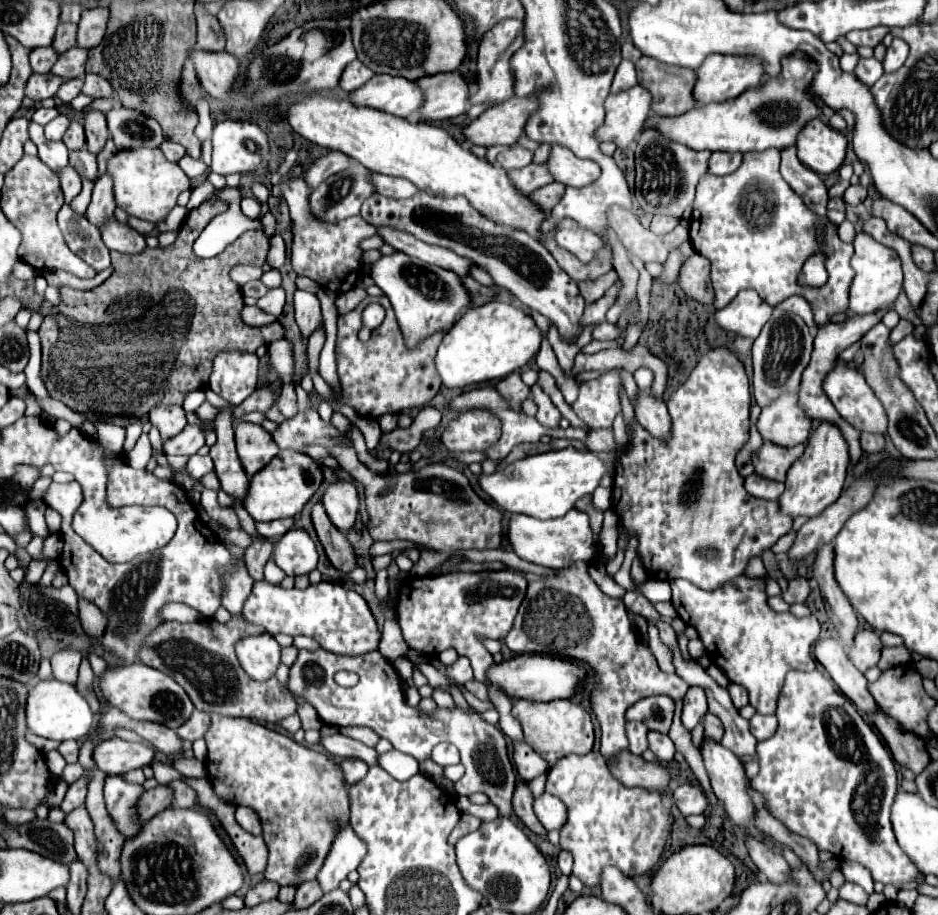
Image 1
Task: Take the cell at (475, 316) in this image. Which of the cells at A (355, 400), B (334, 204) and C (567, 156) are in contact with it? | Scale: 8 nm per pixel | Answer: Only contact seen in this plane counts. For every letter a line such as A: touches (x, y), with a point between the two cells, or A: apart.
A: touches (435, 364)
B: apart
C: apart

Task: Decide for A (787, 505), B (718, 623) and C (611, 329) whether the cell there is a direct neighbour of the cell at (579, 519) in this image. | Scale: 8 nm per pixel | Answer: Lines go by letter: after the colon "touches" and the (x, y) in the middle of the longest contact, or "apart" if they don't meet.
A: apart
B: apart
C: apart

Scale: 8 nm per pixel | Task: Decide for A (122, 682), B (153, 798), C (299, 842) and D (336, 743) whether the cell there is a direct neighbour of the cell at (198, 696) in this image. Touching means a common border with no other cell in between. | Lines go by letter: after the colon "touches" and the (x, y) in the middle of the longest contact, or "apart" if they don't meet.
A: touches (172, 678)
B: apart
C: touches (240, 717)
D: apart

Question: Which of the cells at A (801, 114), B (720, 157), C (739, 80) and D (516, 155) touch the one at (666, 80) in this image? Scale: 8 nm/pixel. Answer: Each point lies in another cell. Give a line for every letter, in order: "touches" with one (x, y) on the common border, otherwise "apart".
A: touches (676, 115)
B: apart
C: touches (693, 87)
D: apart

